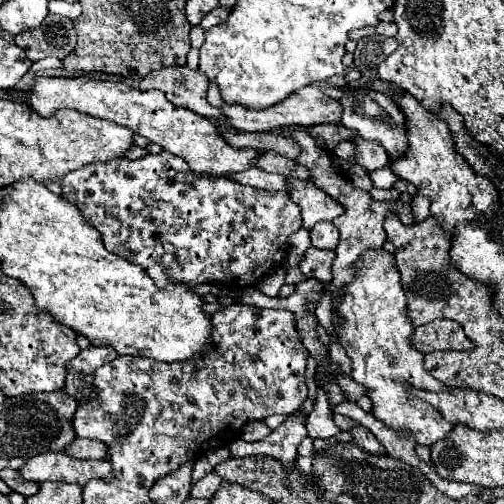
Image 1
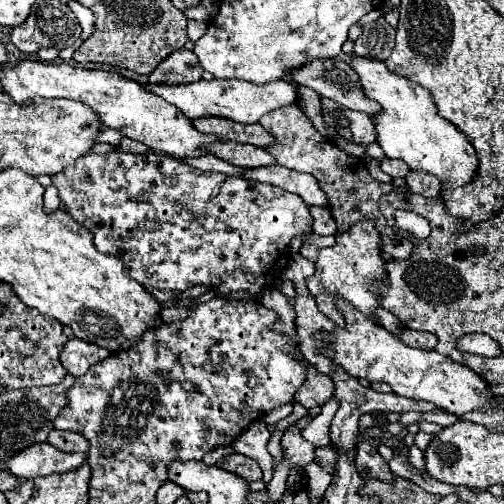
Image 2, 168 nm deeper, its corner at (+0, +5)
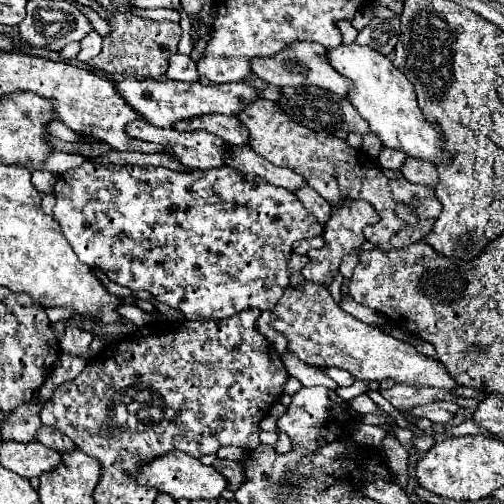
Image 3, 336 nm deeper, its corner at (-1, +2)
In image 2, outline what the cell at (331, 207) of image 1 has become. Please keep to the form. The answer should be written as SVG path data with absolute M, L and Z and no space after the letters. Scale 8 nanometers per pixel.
M274 164L274 166L260 166L254 170L246 168L246 170L242 170L242 178L276 184L292 194L298 194L310 208L312 206L328 206L326 194L320 190L320 186L312 174L302 174L302 172Z

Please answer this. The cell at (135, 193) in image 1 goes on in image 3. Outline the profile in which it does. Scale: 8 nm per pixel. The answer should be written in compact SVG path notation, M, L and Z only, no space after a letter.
M87 159L79 167L69 169L57 177L53 195L57 199L57 203L53 207L53 217L61 225L65 239L71 243L73 251L85 265L101 269L109 277L109 281L123 285L131 291L149 291L157 301L179 309L187 319L227 319L243 309L271 311L277 305L277 301L281 299L283 289L287 289L287 285L289 285L287 263L293 253L291 245L299 239L309 239L309 237L317 237L323 233L323 225L303 207L303 203L297 199L295 193L291 193L283 187L269 185L259 177L239 175L239 171L233 171L227 165L219 167L219 169L209 169L209 171L195 169L189 173L179 173L179 171L169 171L165 167L111 165L111 163L99 163L99 161Z

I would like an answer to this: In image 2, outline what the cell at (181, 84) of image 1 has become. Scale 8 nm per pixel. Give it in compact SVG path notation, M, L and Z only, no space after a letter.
M182 48L172 52L160 62L160 66L148 76L148 82L156 84L184 84L198 82L202 78L202 68L194 52Z

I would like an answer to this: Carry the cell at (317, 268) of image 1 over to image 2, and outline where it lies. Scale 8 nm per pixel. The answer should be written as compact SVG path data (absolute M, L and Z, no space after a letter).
M308 234L304 240L302 240L302 246L300 246L300 254L306 256L308 260L316 260L318 252L326 246L334 246L334 236L316 236L316 234Z

